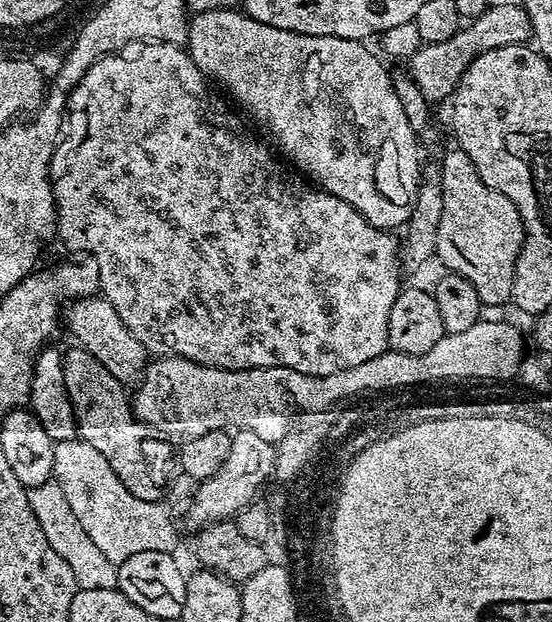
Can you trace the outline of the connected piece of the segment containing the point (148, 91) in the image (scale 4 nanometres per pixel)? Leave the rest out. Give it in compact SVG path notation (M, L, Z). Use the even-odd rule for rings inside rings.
M149 42L142 48L145 49L142 52L135 53L134 56L110 54L104 56L102 60L96 60L91 66L91 70L87 70L87 74L83 74L81 81L73 87L72 92L74 92L75 98L77 98L77 114L83 112L83 116L87 118L87 120L79 120L79 122L87 122L87 138L93 140L93 152L79 152L81 158L75 160L73 170L69 170L69 176L63 178L61 184L59 184L59 196L53 196L57 203L56 235L59 237L59 240L61 236L62 242L67 247L74 248L74 253L88 253L88 255L95 258L95 262L99 266L99 282L101 283L99 292L103 299L111 302L111 306L115 306L115 314L119 314L119 318L123 318L127 330L131 330L131 334L135 334L135 338L139 338L139 342L145 348L146 353L152 354L157 358L163 356L182 356L191 362L199 362L212 368L226 368L227 370L290 368L291 370L299 370L299 374L307 374L308 376L339 374L339 370L351 370L351 366L363 366L363 362L371 362L371 358L379 358L379 354L383 354L389 348L391 306L395 306L395 298L401 293L403 287L403 281L401 281L401 276L403 277L403 265L399 255L398 237L393 237L396 235L392 231L377 228L371 222L367 222L367 218L363 218L363 214L359 214L359 210L355 210L355 206L343 202L343 198L335 198L329 192L322 192L320 188L306 182L304 179L301 179L302 181L296 180L292 176L294 173L288 167L285 169L269 153L270 145L268 143L266 143L267 145L260 144L255 137L241 132L240 122L229 113L228 106L209 89L210 81L205 73L198 70L195 62L189 57L189 53L184 47L164 42ZM87 154L89 156L97 156L99 154L99 156L105 156L105 158L83 160L83 156L87 156Z

